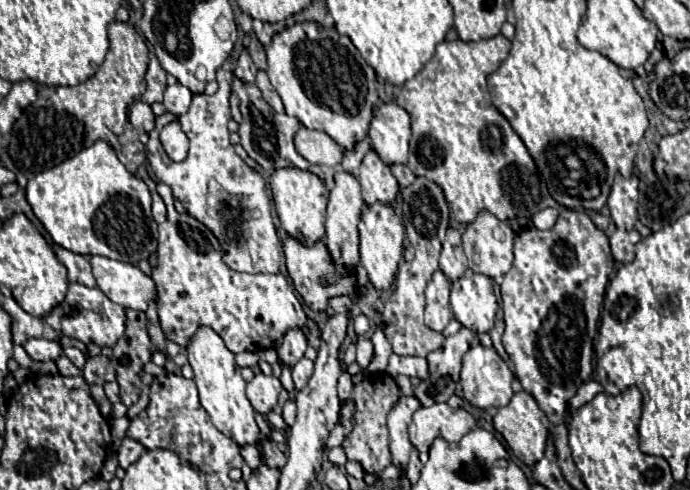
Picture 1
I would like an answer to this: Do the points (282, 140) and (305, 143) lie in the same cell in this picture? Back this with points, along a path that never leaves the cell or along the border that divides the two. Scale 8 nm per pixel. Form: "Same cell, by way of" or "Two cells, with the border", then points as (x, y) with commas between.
Two cells, with the border (294, 144), (296, 152), (298, 152), (300, 156), (303, 156), (306, 160), (308, 160), (308, 162), (311, 162), (312, 164), (320, 165), (324, 169)

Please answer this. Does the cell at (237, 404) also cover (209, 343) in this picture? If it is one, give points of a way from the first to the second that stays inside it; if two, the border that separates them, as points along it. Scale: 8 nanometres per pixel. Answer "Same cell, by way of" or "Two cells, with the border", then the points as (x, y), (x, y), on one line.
Same cell, by way of (231, 402)

